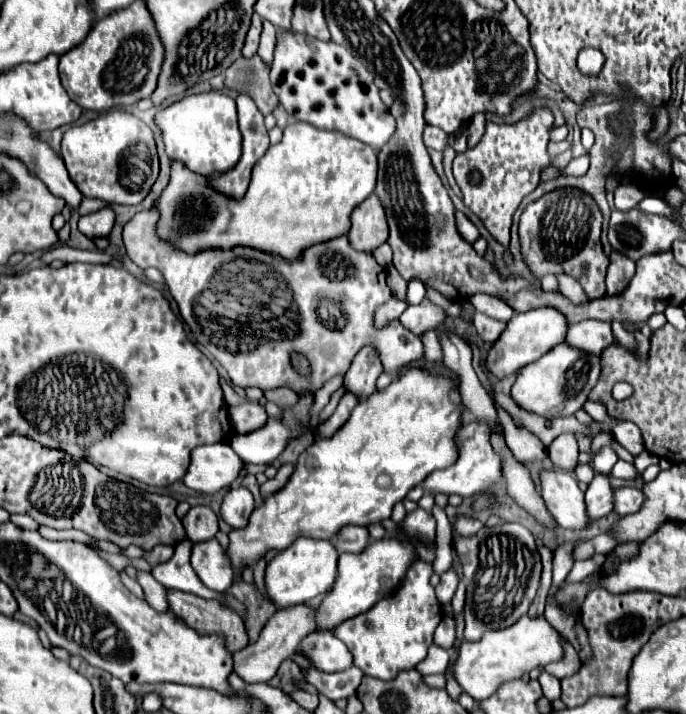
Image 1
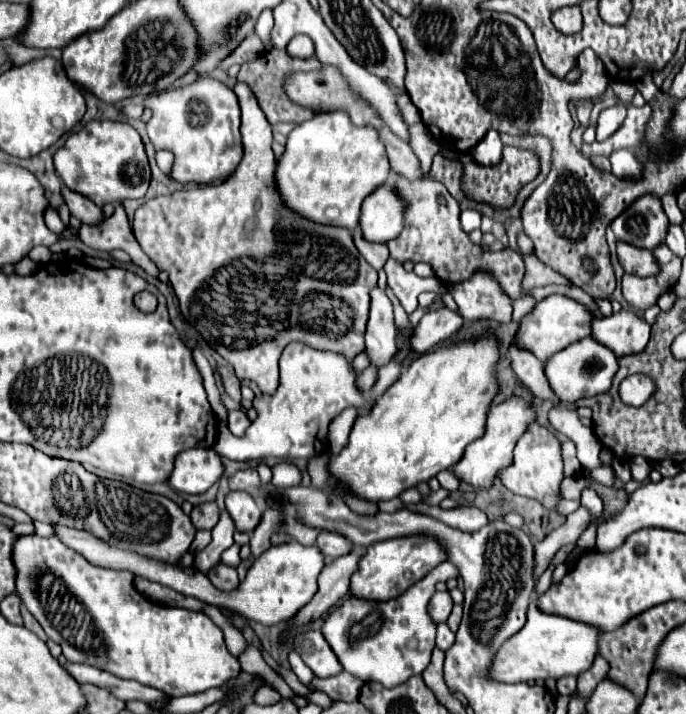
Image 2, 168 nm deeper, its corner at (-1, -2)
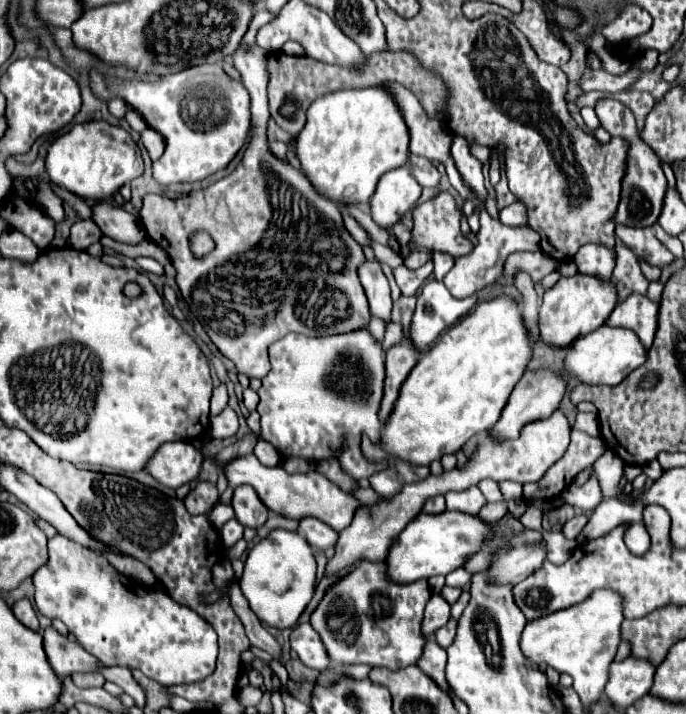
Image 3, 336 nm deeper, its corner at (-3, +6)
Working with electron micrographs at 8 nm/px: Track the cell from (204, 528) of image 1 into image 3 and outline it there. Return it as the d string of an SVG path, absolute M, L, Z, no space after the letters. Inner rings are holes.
M199 481L195 489L189 491L189 495L183 499L187 511L191 515L201 515L201 513L207 513L211 511L219 501L219 493L217 493L217 487L209 481Z

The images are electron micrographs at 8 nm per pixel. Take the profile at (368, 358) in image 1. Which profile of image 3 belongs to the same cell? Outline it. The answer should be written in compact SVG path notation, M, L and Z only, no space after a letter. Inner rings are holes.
M365 261L363 265L359 265L359 279L365 289L371 313L389 323L391 321L391 293L389 293L387 277L381 271L381 263Z

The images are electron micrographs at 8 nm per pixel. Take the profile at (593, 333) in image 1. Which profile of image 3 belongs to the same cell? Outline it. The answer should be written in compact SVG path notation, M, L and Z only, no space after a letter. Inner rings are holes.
M633 293L615 307L607 325L635 331L641 343L647 345L649 349L653 345L653 337L657 331L657 313L659 313L659 303L651 301L647 295Z

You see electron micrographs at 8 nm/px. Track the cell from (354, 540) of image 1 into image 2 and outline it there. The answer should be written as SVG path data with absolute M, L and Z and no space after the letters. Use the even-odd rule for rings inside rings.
M321 533L317 537L317 547L331 561L331 559L337 559L337 557L349 553L349 549L353 549L353 543L339 533Z

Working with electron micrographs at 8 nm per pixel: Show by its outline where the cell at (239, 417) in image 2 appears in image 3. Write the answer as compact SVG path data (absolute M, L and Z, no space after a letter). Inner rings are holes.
M225 407L219 415L211 417L211 435L213 437L219 437L219 439L225 439L225 437L233 437L239 429L239 423L237 423L237 415L231 407Z

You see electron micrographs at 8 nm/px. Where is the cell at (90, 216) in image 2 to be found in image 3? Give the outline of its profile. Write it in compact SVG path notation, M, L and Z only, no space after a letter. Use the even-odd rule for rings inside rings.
M99 203L93 207L93 221L99 225L99 229L119 241L119 243L127 243L127 245L137 245L139 241L143 241L147 237L141 221L127 213L123 207L111 205L111 203Z

